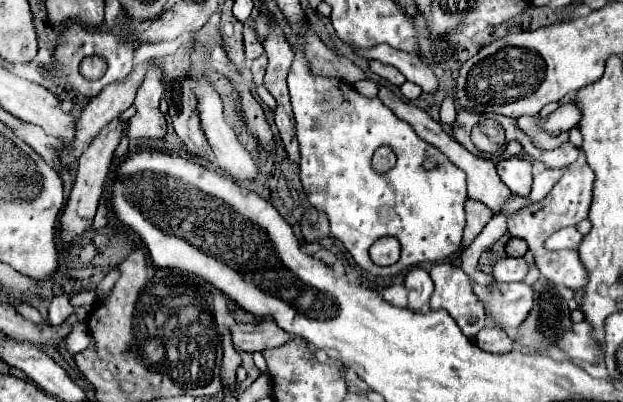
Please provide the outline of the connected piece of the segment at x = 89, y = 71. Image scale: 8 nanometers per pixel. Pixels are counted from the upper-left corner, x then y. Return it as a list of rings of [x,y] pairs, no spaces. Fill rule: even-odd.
[[[88,56],[80,62],[80,74],[88,80],[98,80],[106,72],[106,60],[102,56]]]

